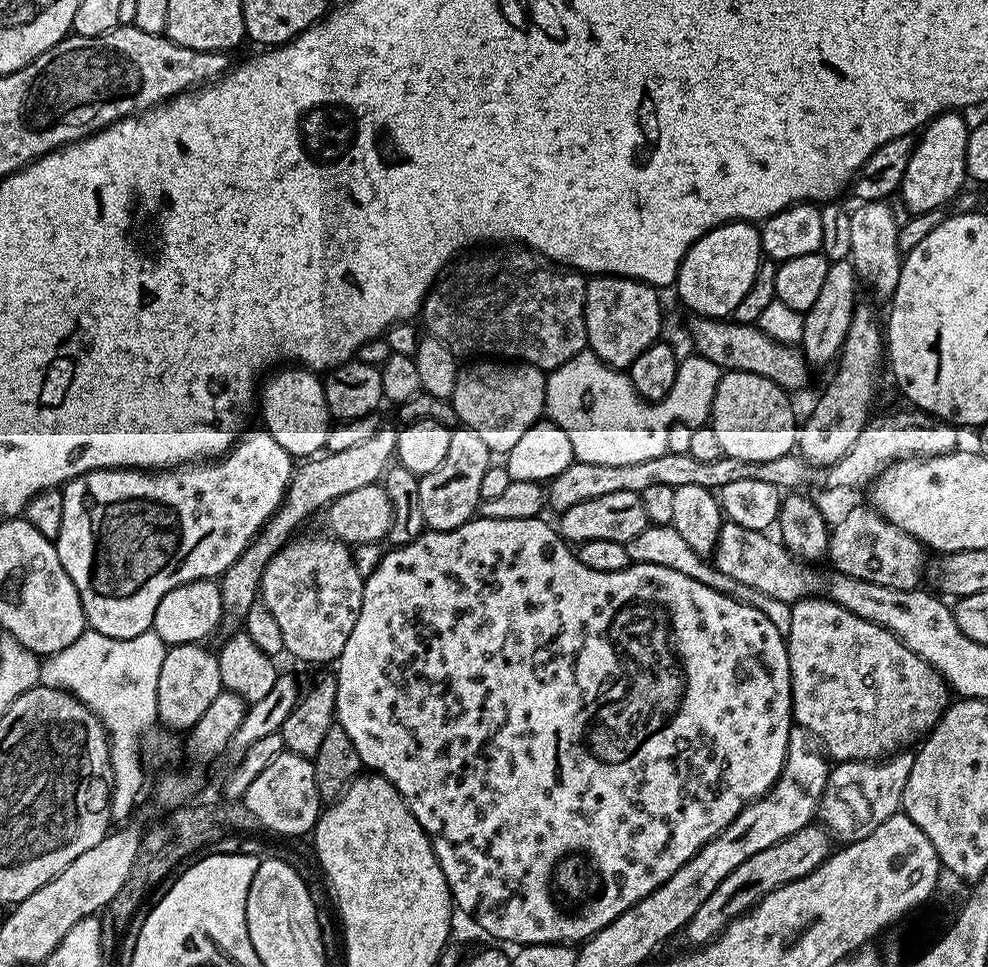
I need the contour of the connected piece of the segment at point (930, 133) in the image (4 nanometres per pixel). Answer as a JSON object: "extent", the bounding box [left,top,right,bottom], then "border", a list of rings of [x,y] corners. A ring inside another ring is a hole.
{"extent":[898,110,970,213],"border":[[[956,110],[942,112],[924,125],[919,133],[920,140],[918,136],[898,193],[909,213],[940,212],[943,204],[951,205],[965,187],[966,138],[970,124],[960,116],[963,115]]]}

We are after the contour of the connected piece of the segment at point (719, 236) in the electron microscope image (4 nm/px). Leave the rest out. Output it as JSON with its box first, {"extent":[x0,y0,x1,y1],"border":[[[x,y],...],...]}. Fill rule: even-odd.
{"extent":[674,223,761,318],"border":[[[755,223],[719,224],[690,246],[690,250],[684,256],[684,261],[680,263],[680,269],[676,271],[674,291],[680,295],[681,302],[689,308],[689,313],[713,318],[731,317],[738,302],[742,302],[746,290],[750,290],[750,282],[754,282],[754,274],[758,270],[761,259],[760,229]]]}

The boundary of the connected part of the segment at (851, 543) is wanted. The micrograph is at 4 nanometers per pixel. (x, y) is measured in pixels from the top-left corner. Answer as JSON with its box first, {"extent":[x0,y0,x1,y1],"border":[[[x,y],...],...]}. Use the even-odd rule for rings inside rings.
{"extent":[827,506,926,590],"border":[[[871,506],[852,508],[837,524],[831,525],[828,534],[827,563],[842,574],[890,586],[894,590],[919,588],[926,572],[926,549],[913,536],[898,530]]]}

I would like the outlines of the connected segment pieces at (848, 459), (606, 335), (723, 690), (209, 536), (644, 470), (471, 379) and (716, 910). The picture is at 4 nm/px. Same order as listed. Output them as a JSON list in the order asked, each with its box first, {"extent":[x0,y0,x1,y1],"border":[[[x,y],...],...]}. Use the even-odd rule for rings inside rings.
[{"extent":[823,410,957,488],"border":[[[919,410],[896,412],[888,424],[869,422],[862,430],[858,442],[850,451],[838,458],[830,467],[823,469],[824,484],[828,488],[864,488],[880,475],[893,460],[911,460],[922,456],[941,456],[957,451],[957,429],[948,422],[930,422],[929,417]]]},{"extent":[586,276,662,370],"border":[[[597,276],[591,277],[587,284],[587,298],[586,298],[586,330],[588,338],[588,348],[598,354],[598,358],[602,358],[607,365],[611,368],[618,368],[621,370],[626,370],[629,365],[631,365],[635,358],[638,358],[640,354],[649,348],[651,344],[657,343],[657,340],[661,337],[659,336],[660,330],[662,328],[662,308],[660,306],[660,296],[659,291],[653,286],[644,284],[638,280],[626,279],[623,276]]]},{"extent":[334,518,794,946],"border":[[[473,518],[460,528],[449,532],[434,532],[426,530],[417,540],[409,544],[401,544],[385,551],[382,562],[378,562],[378,570],[370,574],[364,581],[364,597],[358,614],[358,622],[354,622],[354,630],[350,630],[350,638],[346,638],[346,646],[340,659],[335,661],[334,675],[336,677],[336,715],[335,723],[346,734],[350,734],[350,742],[354,742],[354,750],[358,750],[358,758],[365,769],[375,775],[384,776],[402,794],[406,806],[418,818],[422,830],[432,843],[434,854],[442,866],[442,874],[452,892],[455,907],[460,908],[468,916],[476,919],[476,924],[484,932],[489,932],[496,940],[505,940],[508,944],[523,946],[525,944],[571,944],[579,945],[589,940],[598,930],[610,926],[614,918],[618,918],[630,906],[642,902],[666,878],[678,874],[703,844],[708,844],[719,832],[726,830],[734,818],[747,804],[753,800],[762,799],[776,784],[776,779],[782,774],[786,762],[786,750],[790,730],[794,727],[792,718],[792,687],[790,686],[790,658],[786,637],[778,632],[777,627],[762,611],[752,605],[743,604],[725,593],[712,590],[702,582],[680,574],[675,569],[666,566],[629,563],[627,568],[617,572],[590,570],[590,566],[582,566],[579,555],[566,543],[555,527],[552,528],[544,518],[510,518],[509,520],[485,520]]]},{"extent":[54,431,294,638],"border":[[[245,431],[229,452],[211,462],[178,464],[175,468],[163,470],[99,468],[93,472],[87,472],[84,476],[76,476],[63,485],[62,530],[58,530],[58,538],[54,543],[58,558],[62,562],[62,570],[66,570],[66,574],[70,574],[70,582],[74,582],[74,590],[78,590],[84,619],[91,631],[106,634],[106,638],[138,638],[138,634],[151,629],[154,614],[158,610],[158,602],[162,602],[162,598],[166,598],[166,594],[170,594],[170,590],[195,580],[220,578],[228,567],[238,561],[239,556],[250,546],[252,539],[264,529],[265,524],[272,519],[273,514],[280,509],[280,504],[284,501],[284,495],[292,481],[294,457],[286,450],[282,450],[282,446],[278,446],[278,442],[274,442],[274,438],[270,438],[268,432],[252,431]]]},{"extent":[546,452,810,514],"border":[[[664,452],[658,458],[650,458],[650,462],[638,462],[634,466],[594,466],[593,464],[581,464],[574,462],[562,474],[558,474],[546,484],[546,504],[549,509],[553,508],[556,514],[570,510],[572,506],[578,506],[580,502],[590,502],[590,498],[602,498],[602,494],[618,494],[618,490],[627,492],[641,492],[647,490],[650,486],[702,486],[718,490],[722,486],[728,485],[729,482],[742,482],[742,478],[751,478],[753,482],[770,482],[775,488],[781,490],[800,490],[805,486],[808,480],[810,466],[805,463],[803,458],[798,454],[789,454],[782,458],[774,458],[770,462],[742,462],[742,458],[730,458],[721,456],[714,462],[698,462],[687,452]]]},{"extent":[450,362,546,454],"border":[[[472,362],[469,368],[461,367],[456,373],[456,385],[450,401],[456,412],[457,421],[463,427],[474,430],[482,442],[486,442],[489,452],[506,454],[545,415],[546,376],[533,364],[523,362]]]},{"extent":[682,822,833,942],"border":[[[819,822],[806,825],[802,830],[798,830],[798,834],[790,834],[790,838],[782,838],[782,842],[774,842],[774,846],[766,846],[766,850],[746,858],[746,862],[742,862],[742,866],[730,870],[730,874],[726,874],[726,878],[722,878],[722,882],[718,882],[718,890],[714,890],[714,894],[710,894],[710,898],[706,898],[706,902],[702,902],[702,906],[698,906],[698,914],[694,914],[694,918],[690,918],[690,922],[682,930],[682,936],[688,940],[700,940],[696,942],[707,942],[719,936],[731,920],[744,915],[758,901],[766,898],[766,894],[770,894],[790,882],[798,882],[802,878],[806,878],[806,874],[810,874],[818,866],[822,866],[822,862],[832,855],[833,851],[833,837],[828,829]]]}]

